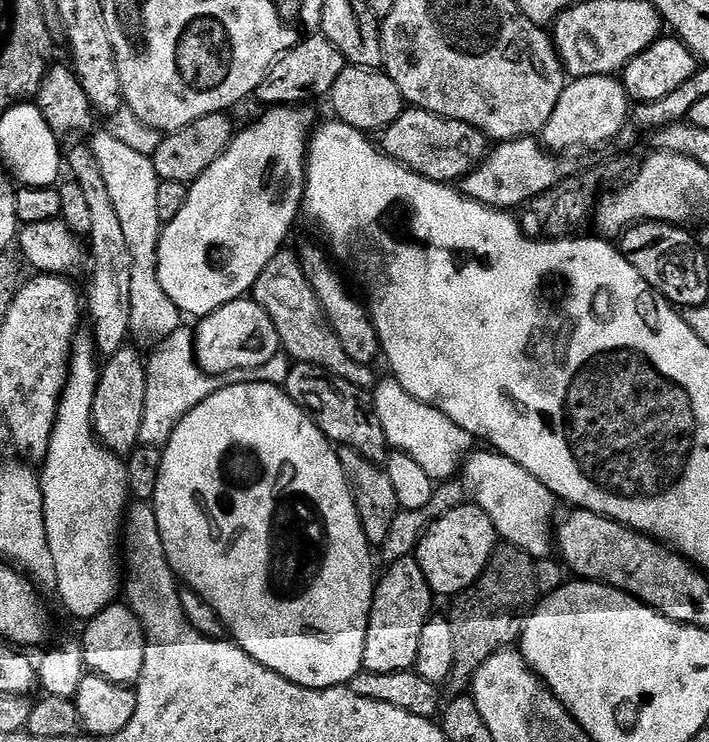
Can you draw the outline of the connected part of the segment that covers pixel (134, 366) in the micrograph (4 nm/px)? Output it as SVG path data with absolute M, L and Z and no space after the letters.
M125 346L107 359L100 373L100 381L94 394L92 431L105 448L117 454L127 454L140 444L142 410L146 410L145 357L140 357L131 346Z

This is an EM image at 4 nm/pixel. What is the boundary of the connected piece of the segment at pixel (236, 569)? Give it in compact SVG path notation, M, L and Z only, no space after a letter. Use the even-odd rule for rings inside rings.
M233 382L225 388L224 385L217 387L214 394L194 406L194 410L182 418L162 451L164 457L154 507L162 546L177 577L216 611L227 635L262 666L303 688L351 685L364 667L366 630L374 591L373 549L362 530L348 475L342 470L340 453L332 441L326 439L316 423L284 393L283 387ZM284 468L288 468L288 472L292 472L292 468L300 472L296 488L316 500L332 540L328 569L322 570L316 592L312 592L300 608L276 608L276 600L264 592L264 572L268 572L268 512L272 512L276 476L280 476Z

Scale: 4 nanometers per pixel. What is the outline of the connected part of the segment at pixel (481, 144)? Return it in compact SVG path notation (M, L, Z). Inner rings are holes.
M409 107L389 128L379 133L378 147L381 152L406 166L411 172L425 176L427 180L437 180L439 184L451 185L463 180L484 161L490 151L490 141L466 122Z

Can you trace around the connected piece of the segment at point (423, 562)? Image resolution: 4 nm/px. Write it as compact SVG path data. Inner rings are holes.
M461 502L424 529L414 553L426 582L437 597L455 598L480 579L498 547L496 527L474 502Z

